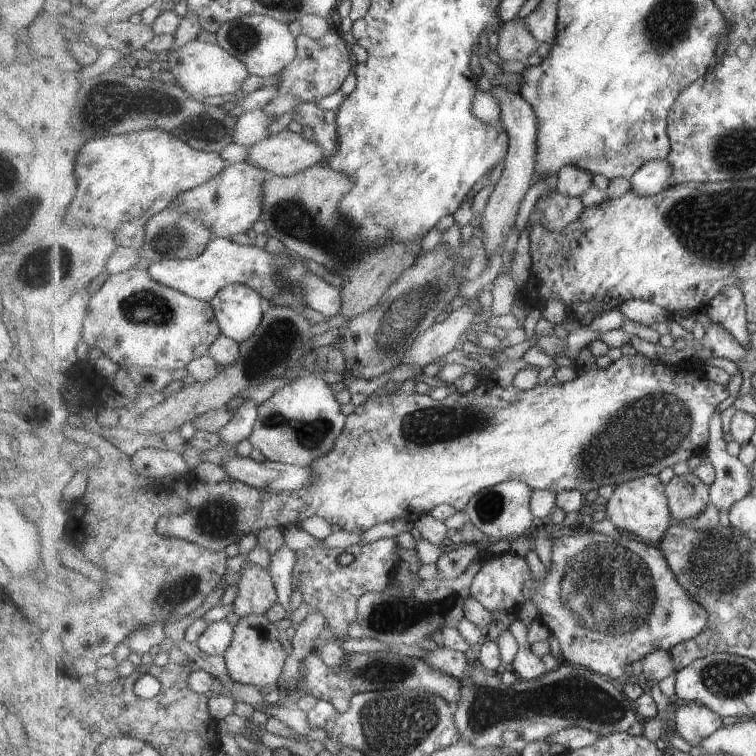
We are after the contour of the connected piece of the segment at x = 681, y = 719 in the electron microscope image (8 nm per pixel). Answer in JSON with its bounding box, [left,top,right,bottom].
[674,702,728,747]

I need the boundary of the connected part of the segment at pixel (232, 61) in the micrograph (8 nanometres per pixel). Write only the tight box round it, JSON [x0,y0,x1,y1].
[167,40,252,100]

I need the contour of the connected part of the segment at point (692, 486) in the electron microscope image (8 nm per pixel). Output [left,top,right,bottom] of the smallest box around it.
[665,473,711,521]

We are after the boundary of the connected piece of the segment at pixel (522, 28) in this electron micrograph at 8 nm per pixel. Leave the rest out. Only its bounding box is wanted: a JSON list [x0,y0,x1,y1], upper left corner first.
[496,18,538,62]

